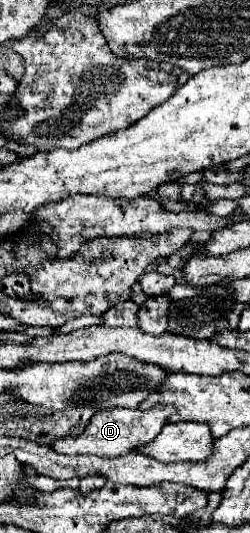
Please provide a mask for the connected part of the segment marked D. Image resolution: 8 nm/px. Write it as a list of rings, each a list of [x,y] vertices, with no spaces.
[[[152,406],[150,410],[138,410],[138,408],[112,408],[112,410],[100,410],[96,412],[82,434],[78,436],[62,436],[52,440],[50,448],[60,454],[96,454],[114,458],[116,454],[124,454],[124,450],[136,450],[138,446],[150,442],[156,438],[156,434],[162,430],[162,426],[168,422],[168,416],[172,416],[176,410],[172,406]]]

